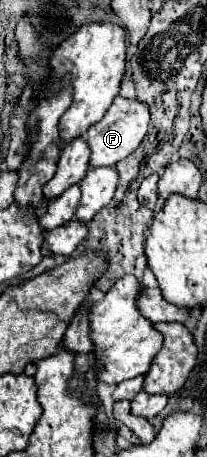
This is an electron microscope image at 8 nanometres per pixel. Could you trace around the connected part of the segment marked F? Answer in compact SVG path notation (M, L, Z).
M120 96L114 98L104 118L98 124L94 124L84 136L90 148L90 166L114 166L116 162L124 160L128 154L132 154L140 146L142 138L146 136L148 122L150 122L150 112L146 104L132 102Z

